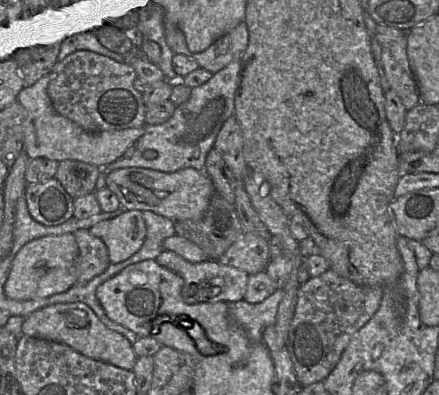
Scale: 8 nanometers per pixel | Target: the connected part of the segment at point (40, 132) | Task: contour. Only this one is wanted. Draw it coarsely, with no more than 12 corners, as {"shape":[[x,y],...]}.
{"shape":[[50,74],[18,93],[29,158],[105,167],[143,128],[89,132],[55,110]]}

